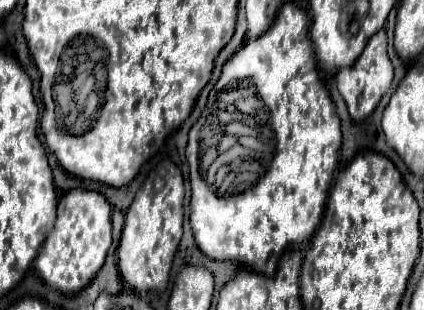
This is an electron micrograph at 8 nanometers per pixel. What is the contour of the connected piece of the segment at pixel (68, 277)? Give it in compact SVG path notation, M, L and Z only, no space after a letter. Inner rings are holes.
M81 188L69 190L59 200L55 228L39 249L34 263L40 279L63 294L73 294L85 288L103 266L111 246L111 212L111 204L103 194Z

